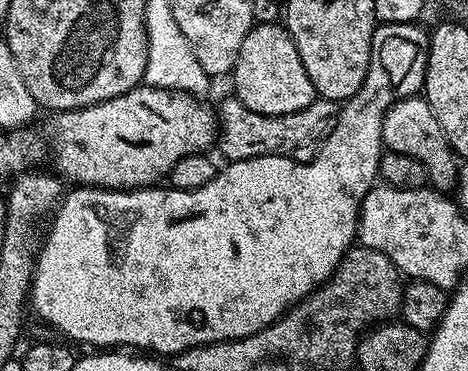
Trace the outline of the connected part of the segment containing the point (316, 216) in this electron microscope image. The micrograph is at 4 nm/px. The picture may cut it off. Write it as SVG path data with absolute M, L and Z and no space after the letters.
M419 23L411 24L380 24L377 27L374 38L372 39L372 53L370 54L370 66L366 70L366 78L362 82L362 86L358 90L358 94L354 94L349 100L343 101L342 107L339 109L338 115L335 117L334 123L331 125L332 133L324 140L324 145L320 148L320 153L313 158L309 164L299 164L298 161L292 160L291 155L286 156L251 156L245 160L233 160L225 163L223 167L217 171L216 176L206 182L206 186L202 186L198 190L178 190L171 186L153 186L151 188L133 188L131 190L121 190L118 188L90 188L87 186L76 186L71 189L61 199L58 207L55 209L54 215L51 217L52 229L48 232L48 237L44 240L44 245L41 243L38 248L38 255L34 261L32 270L32 287L30 289L30 308L36 311L36 316L40 320L45 320L52 328L57 328L64 337L69 341L77 340L80 344L93 344L91 347L96 350L148 350L144 348L153 348L156 352L168 352L167 354L175 354L193 348L199 344L213 344L219 340L237 340L238 338L246 338L250 334L258 334L258 330L267 328L269 324L273 324L275 320L280 319L288 309L296 305L300 300L306 299L315 288L327 282L331 278L333 270L338 266L338 262L347 254L349 248L353 247L354 241L357 239L356 225L360 223L360 204L366 198L366 194L377 183L380 174L380 158L385 151L384 140L382 138L382 122L386 110L390 110L390 106L395 100L405 100L408 96L415 96L424 87L424 75L426 74L426 66L428 65L428 37L429 29L426 27L419 28Z

